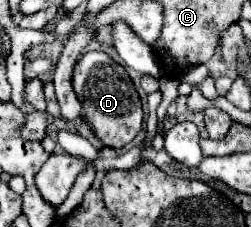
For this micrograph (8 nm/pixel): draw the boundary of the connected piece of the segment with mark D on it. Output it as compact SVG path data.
M90 51L78 61L74 69L74 91L82 103L82 115L92 127L94 135L112 149L122 149L132 143L132 139L142 129L142 105L138 91L128 77L126 69L118 65L112 57L102 51Z

